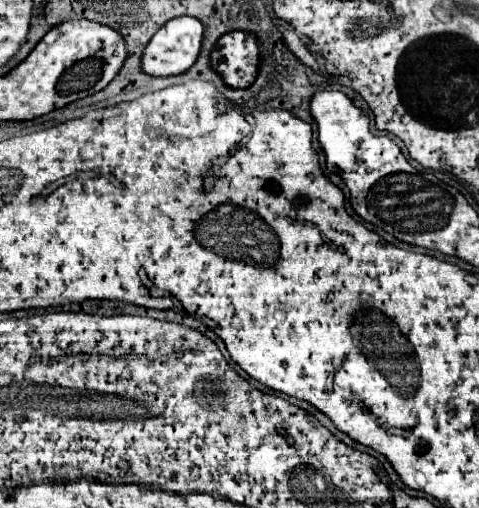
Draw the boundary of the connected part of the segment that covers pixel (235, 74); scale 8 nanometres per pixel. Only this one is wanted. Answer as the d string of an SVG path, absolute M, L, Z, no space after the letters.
M227 32L217 40L213 52L211 52L211 66L215 72L219 72L227 86L231 88L249 88L253 80L257 78L257 70L261 64L261 44L253 32Z

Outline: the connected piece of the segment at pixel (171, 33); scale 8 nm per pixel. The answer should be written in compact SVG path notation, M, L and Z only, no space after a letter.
M195 16L171 18L165 26L157 30L157 34L147 44L143 54L143 72L151 76L173 76L187 72L199 58L203 34L205 34L205 26L201 26L201 22Z

